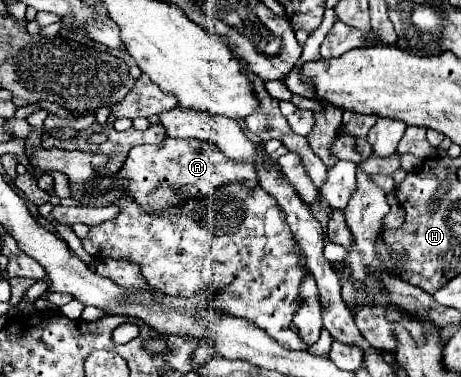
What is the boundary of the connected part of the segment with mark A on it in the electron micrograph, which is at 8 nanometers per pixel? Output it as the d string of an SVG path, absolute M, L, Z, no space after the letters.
M165 138L161 144L155 146L135 146L131 148L121 172L121 178L129 182L129 198L139 202L147 212L161 212L171 204L183 202L195 196L209 196L213 190L225 182L239 182L247 180L247 186L257 184L257 172L251 164L233 162L215 144L207 144L203 140L179 140L179 138Z

